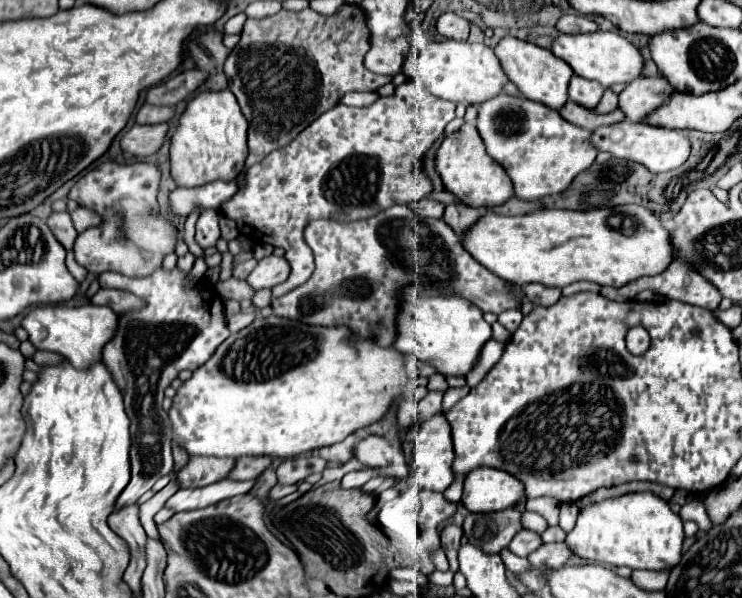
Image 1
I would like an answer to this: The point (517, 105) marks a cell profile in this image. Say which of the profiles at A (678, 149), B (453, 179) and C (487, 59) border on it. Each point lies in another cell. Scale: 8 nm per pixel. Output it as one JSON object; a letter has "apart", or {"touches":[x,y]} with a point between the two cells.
{"A":{"touches":[593,143]},"B":{"touches":[495,160]},"C":{"touches":[490,98]}}

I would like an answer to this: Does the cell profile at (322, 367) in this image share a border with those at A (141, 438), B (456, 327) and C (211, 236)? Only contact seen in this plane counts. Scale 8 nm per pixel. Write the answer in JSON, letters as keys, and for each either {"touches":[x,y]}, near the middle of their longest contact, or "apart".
{"A":{"touches":[212,354]},"B":{"touches":[399,350]},"C":"apart"}

